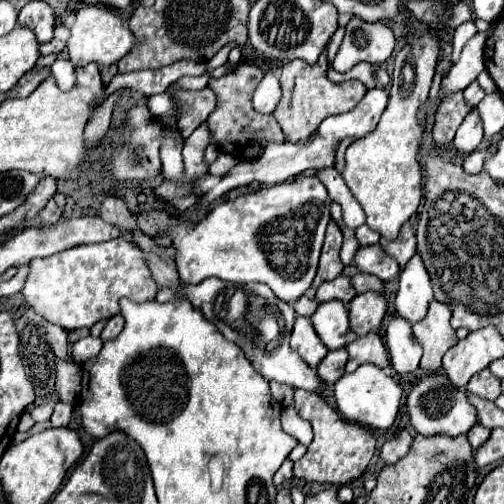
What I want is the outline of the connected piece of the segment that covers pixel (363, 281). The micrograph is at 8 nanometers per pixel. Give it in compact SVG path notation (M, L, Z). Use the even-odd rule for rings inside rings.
M356 273L350 277L352 281L352 287L358 291L358 293L366 293L366 291L384 291L384 283L374 277L374 275L366 275L366 273Z

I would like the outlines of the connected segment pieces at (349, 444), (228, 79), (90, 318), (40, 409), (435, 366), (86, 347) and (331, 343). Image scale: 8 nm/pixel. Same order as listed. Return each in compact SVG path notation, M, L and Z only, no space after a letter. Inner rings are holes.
M296 389L294 407L298 415L302 419L308 419L314 429L314 439L308 445L306 455L294 463L294 477L306 481L318 481L318 483L334 483L334 485L344 485L358 479L366 471L376 449L376 439L370 433L370 429L344 421L338 415L338 411L326 405L322 397L304 389Z
M240 65L238 69L230 71L226 77L210 79L210 83L208 83L210 89L218 95L218 105L208 117L208 127L210 127L216 143L220 147L228 149L230 153L234 151L234 155L240 155L240 159L256 159L262 155L264 145L268 141L278 141L278 143L284 141L278 121L272 115L260 115L252 109L253 92L262 77L264 77L264 73L258 67ZM246 145L248 145L248 149L240 149Z
M110 239L104 243L96 245L80 245L72 247L68 251L62 251L58 255L50 255L44 259L32 259L30 261L30 273L26 279L26 285L22 289L28 305L44 319L50 323L72 331L72 329L82 329L82 327L92 327L100 319L110 319L120 311L118 301L122 297L130 297L132 301L148 301L156 297L156 283L144 263L142 253L128 241L124 239Z
M56 391L52 394L52 399L49 404L35 407L35 409L30 413L32 419L35 423L44 422L48 420L53 412L54 405L58 402L58 394Z
M434 299L428 305L426 317L412 325L414 337L424 347L424 355L420 361L422 371L436 373L442 365L444 353L458 341L454 329L450 327L450 317L452 317L452 309Z
M88 335L88 337L84 337L84 339L80 339L80 341L74 343L74 347L72 347L72 359L76 363L84 363L86 359L94 357L100 349L102 349L102 339Z
M320 303L310 321L328 349L342 349L346 345L346 333L350 331L350 325L348 307L344 303Z

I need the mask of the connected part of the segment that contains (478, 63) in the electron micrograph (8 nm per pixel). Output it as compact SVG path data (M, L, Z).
M492 25L484 33L476 33L464 47L460 61L452 65L448 77L442 81L442 89L438 93L438 101L446 93L454 93L466 89L486 67L484 67L484 43L492 35Z

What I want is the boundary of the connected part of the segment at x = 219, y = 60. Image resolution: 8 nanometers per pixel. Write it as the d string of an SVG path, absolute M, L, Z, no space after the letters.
M229 43L224 46L212 59L207 62L208 69L212 70L226 64L229 52L235 47L237 47L235 43Z

